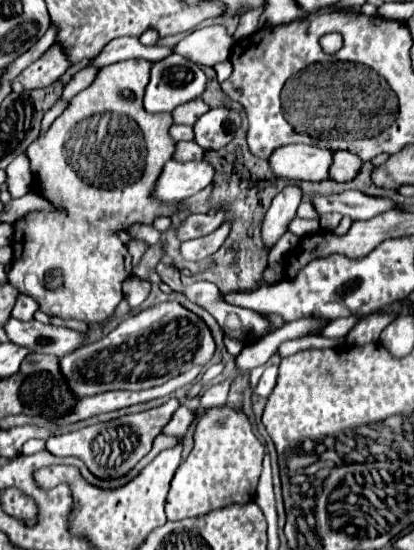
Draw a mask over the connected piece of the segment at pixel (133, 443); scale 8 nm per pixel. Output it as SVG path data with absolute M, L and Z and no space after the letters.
M170 399L162 407L142 411L136 415L124 415L112 419L108 423L96 423L72 433L54 435L46 441L46 451L56 457L78 457L86 463L88 471L98 479L120 479L124 477L152 447L152 441L158 433L162 433L164 425L172 419L174 411L180 407L176 399Z

